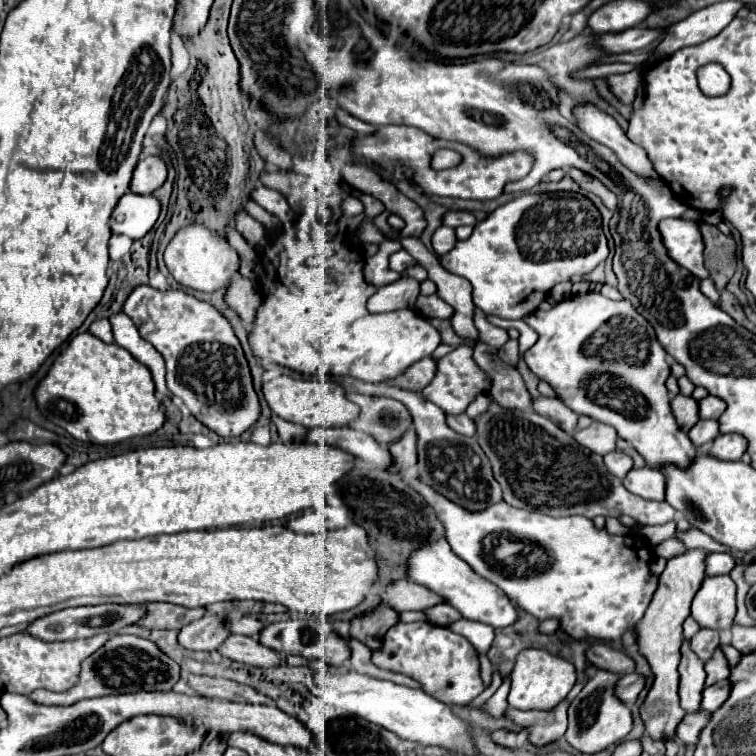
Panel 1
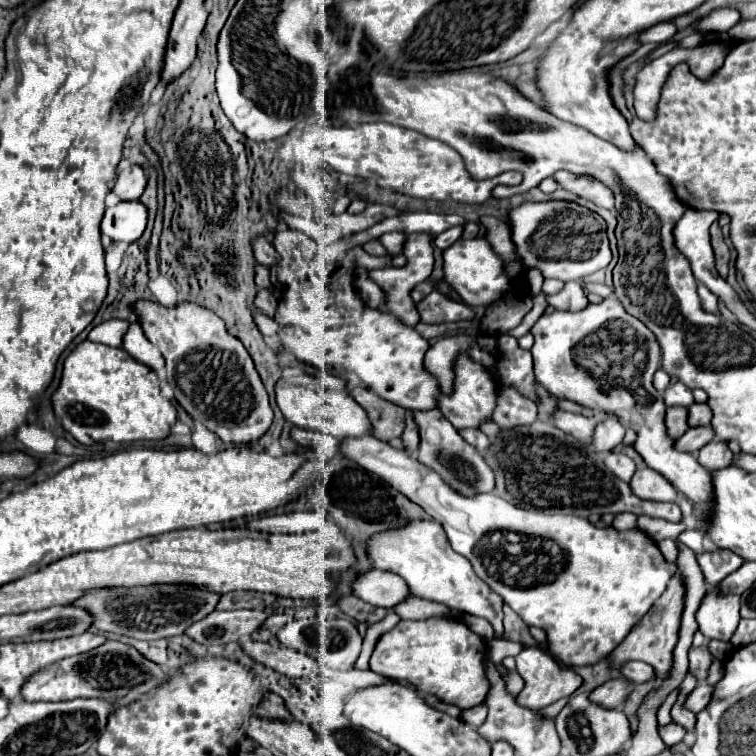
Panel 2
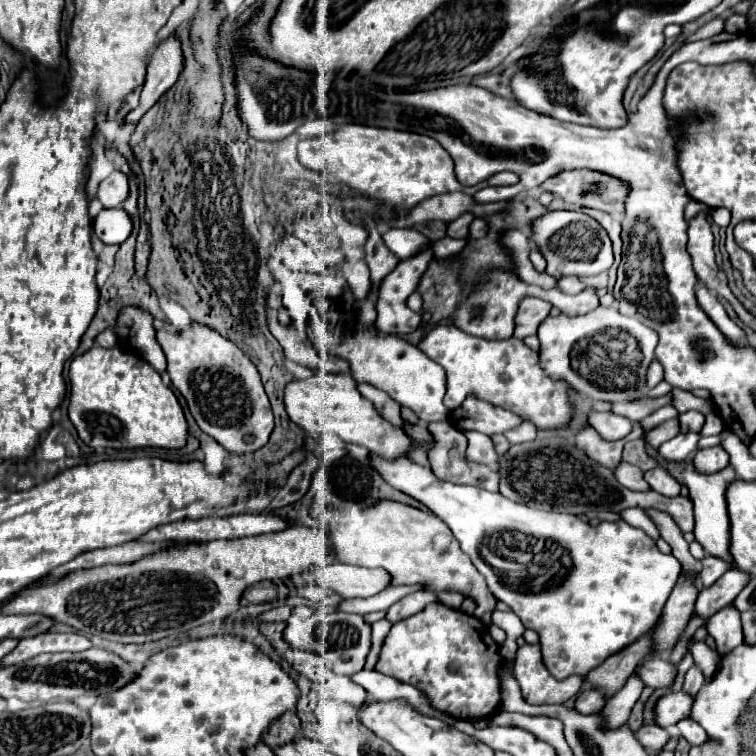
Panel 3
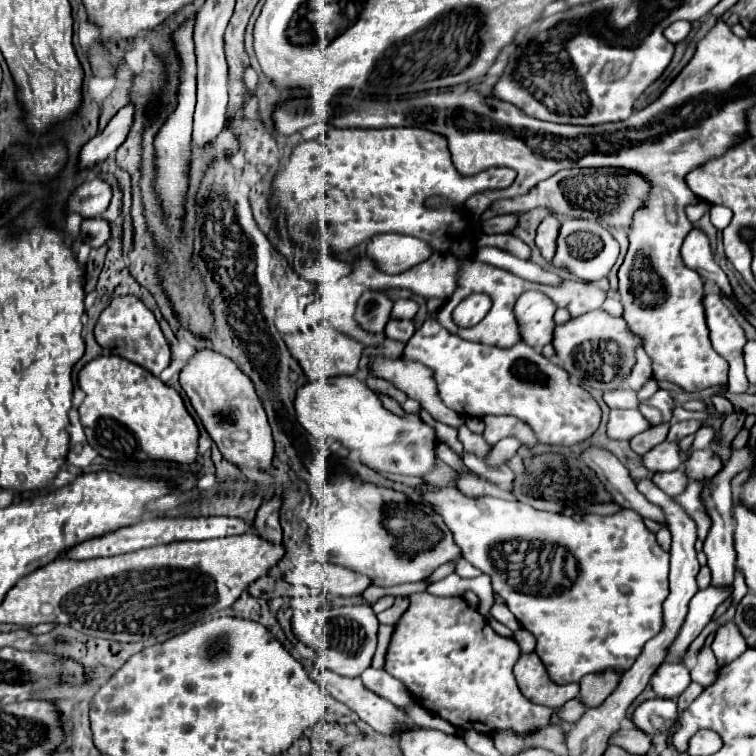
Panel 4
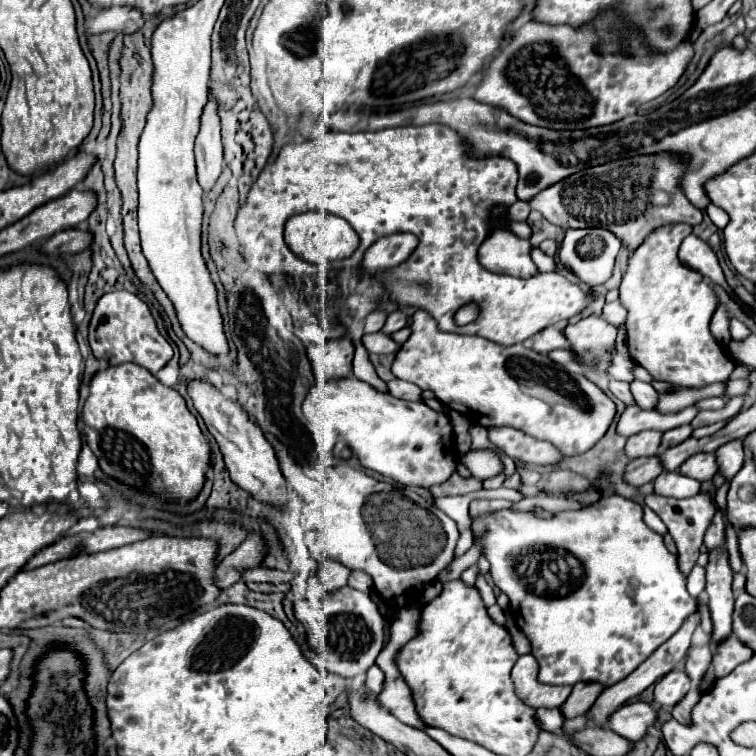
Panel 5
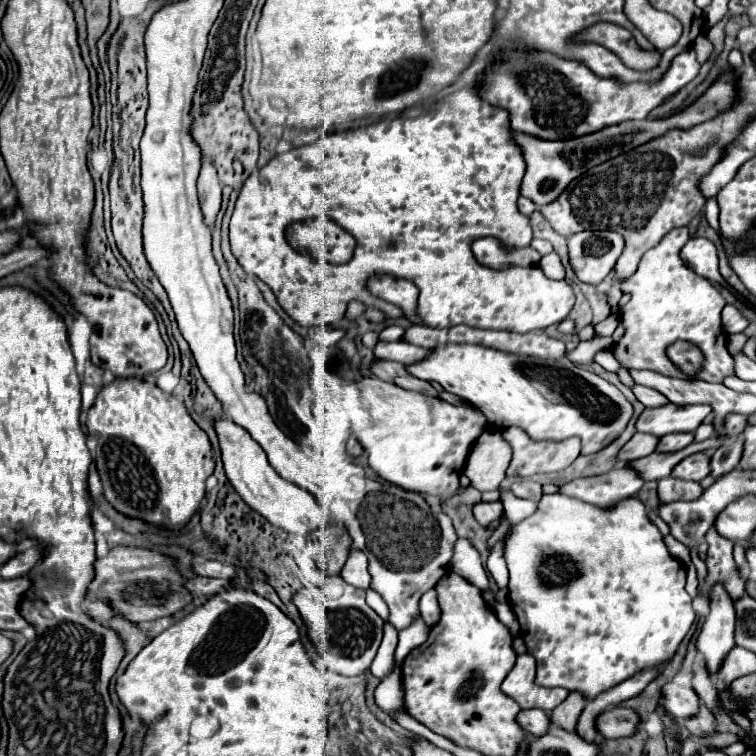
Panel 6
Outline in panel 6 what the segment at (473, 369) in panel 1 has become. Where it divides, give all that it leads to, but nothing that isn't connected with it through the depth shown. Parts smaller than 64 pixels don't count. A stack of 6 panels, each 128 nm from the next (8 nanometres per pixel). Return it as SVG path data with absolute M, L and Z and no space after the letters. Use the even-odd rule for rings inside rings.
M520 428L502 430L502 438L512 446L512 462L508 466L508 476L514 476L514 470L522 470L522 476L560 472L544 468L568 468L580 454L580 440L568 438L562 442L552 440L532 440Z

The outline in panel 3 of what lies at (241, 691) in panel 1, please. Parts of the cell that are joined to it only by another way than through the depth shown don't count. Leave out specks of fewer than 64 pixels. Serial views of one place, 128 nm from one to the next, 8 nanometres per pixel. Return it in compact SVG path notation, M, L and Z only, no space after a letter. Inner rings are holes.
M288 710L286 714L282 714L272 726L270 730L264 734L264 742L270 748L276 748L278 744L284 744L288 740L294 740L300 736L300 720L296 716L296 712Z

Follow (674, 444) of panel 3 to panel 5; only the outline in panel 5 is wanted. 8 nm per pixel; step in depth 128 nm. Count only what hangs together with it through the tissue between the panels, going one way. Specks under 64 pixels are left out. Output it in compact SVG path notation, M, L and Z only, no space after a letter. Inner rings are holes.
M658 454L656 456L642 456L642 458L636 458L636 460L630 460L628 472L624 474L624 478L632 486L642 486L642 484L654 480L662 472L664 472L664 466L662 466Z

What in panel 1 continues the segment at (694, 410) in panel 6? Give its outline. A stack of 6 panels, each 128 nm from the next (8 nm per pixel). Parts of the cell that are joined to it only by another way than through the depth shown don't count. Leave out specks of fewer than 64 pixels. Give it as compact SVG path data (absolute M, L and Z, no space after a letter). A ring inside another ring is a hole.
M592 422L588 428L576 432L574 438L576 438L576 442L582 444L584 448L588 448L588 450L604 456L604 454L616 450L616 438L618 438L618 434L616 434L616 430L614 430L612 426L608 426L608 424Z

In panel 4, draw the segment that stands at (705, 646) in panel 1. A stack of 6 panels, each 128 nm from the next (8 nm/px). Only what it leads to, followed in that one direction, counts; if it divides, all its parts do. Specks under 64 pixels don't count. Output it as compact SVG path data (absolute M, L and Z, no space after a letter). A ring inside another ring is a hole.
M692 682L682 694L680 694L680 698L678 698L678 704L680 704L680 712L684 710L684 708L688 708L688 704L692 704L692 700L698 696L702 692L702 686L698 684L698 682Z

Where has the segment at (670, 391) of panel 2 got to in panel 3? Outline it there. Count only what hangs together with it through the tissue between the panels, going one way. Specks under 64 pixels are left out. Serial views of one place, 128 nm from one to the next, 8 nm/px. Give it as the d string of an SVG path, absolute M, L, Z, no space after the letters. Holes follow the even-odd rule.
M674 388L672 390L672 406L684 414L686 410L698 410L702 414L710 414L714 408L712 408L712 402L710 400L704 400L704 398L696 398L692 392L684 392L680 388Z

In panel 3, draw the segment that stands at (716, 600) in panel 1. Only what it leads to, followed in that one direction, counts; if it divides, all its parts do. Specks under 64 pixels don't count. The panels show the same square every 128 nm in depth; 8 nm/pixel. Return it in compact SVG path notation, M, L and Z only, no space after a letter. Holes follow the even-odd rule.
M730 604L712 614L706 620L708 636L716 640L716 650L720 656L726 656L732 648L742 644L742 626L740 626L740 612Z

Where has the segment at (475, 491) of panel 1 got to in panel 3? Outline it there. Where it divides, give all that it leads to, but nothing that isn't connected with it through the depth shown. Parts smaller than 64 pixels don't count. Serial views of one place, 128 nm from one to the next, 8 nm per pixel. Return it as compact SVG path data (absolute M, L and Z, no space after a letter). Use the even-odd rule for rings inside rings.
M430 422L428 432L432 434L432 442L430 442L430 448L428 448L428 462L430 462L432 472L440 480L448 480L448 482L454 482L454 484L478 486L478 488L484 488L484 490L490 490L490 492L498 490L498 480L500 480L498 472L492 470L486 464L476 464L476 462L470 462L466 458L468 442L466 442L466 436L460 430L456 430L450 422Z

